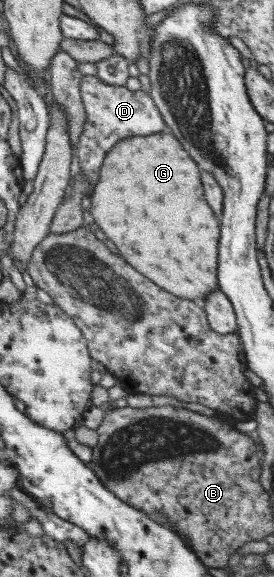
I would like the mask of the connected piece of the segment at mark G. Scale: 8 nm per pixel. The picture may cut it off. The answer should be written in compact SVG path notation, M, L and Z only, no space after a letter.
M137 136L119 142L109 152L107 164L101 170L101 182L95 188L93 210L89 210L88 216L91 214L95 216L101 230L107 232L107 236L117 244L125 260L133 268L141 270L141 274L145 274L147 278L153 278L153 282L157 282L159 286L165 286L165 290L171 294L202 304L209 294L220 288L217 258L221 222L205 200L201 170L197 162L189 156L177 136Z

